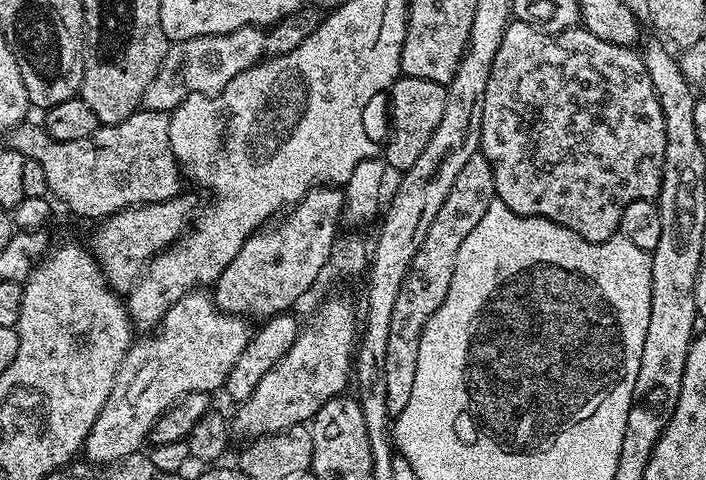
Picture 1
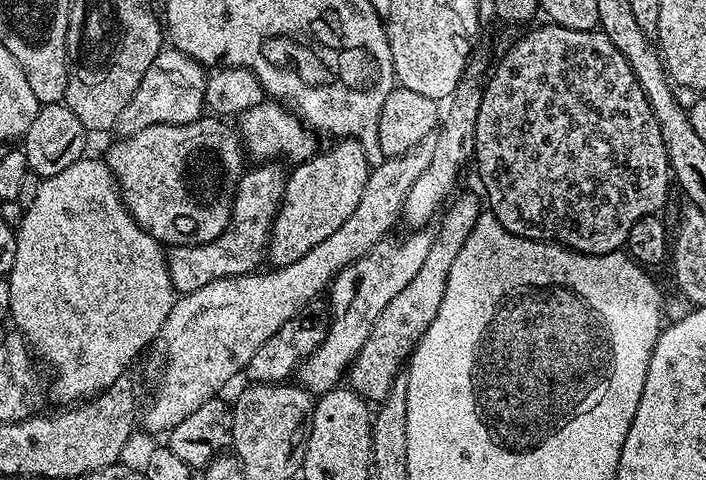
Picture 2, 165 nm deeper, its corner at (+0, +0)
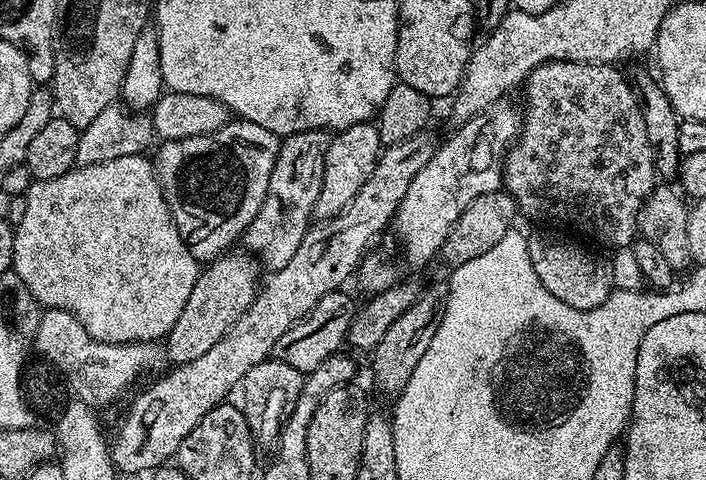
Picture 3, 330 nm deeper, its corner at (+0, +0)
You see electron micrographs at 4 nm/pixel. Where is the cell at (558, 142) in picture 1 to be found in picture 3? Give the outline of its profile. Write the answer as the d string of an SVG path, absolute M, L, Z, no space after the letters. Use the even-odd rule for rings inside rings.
M547 60L542 66L538 66L522 85L524 92L524 104L522 103L522 127L515 144L508 149L504 157L503 191L509 192L515 200L521 217L529 216L532 220L549 220L552 224L576 224L576 228L584 236L589 236L596 244L604 248L624 248L637 239L638 214L651 194L657 187L658 173L656 163L650 150L650 138L646 138L646 122L642 122L642 110L640 101L634 88L623 84L624 76L621 69L615 64L587 64L586 62L570 62L569 60Z

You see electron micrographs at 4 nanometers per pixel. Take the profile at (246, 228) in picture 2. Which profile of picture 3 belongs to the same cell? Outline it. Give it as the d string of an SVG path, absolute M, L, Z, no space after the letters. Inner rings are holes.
M327 131L296 132L283 137L280 153L270 174L266 198L250 226L245 230L242 244L269 273L277 272L294 258L302 238L314 220L318 190L322 190L324 151L330 139ZM245 244L245 245L244 245ZM268 267L268 268L267 268Z

